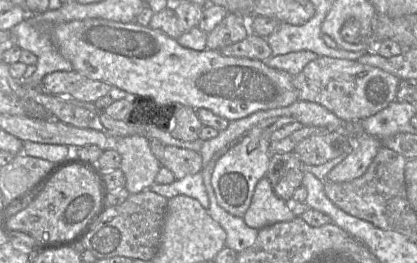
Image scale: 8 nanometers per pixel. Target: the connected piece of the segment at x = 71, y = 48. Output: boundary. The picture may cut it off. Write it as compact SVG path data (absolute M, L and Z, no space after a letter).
M84 19L58 24L52 28L51 35L54 45L72 63L75 71L89 79L108 83L142 97L135 102L154 107L159 113L174 109L167 105L183 105L193 109L208 109L230 122L257 111L286 107L299 100L293 77L285 71L271 68L259 60L225 56L218 50L188 49L163 31L148 26L106 19Z

